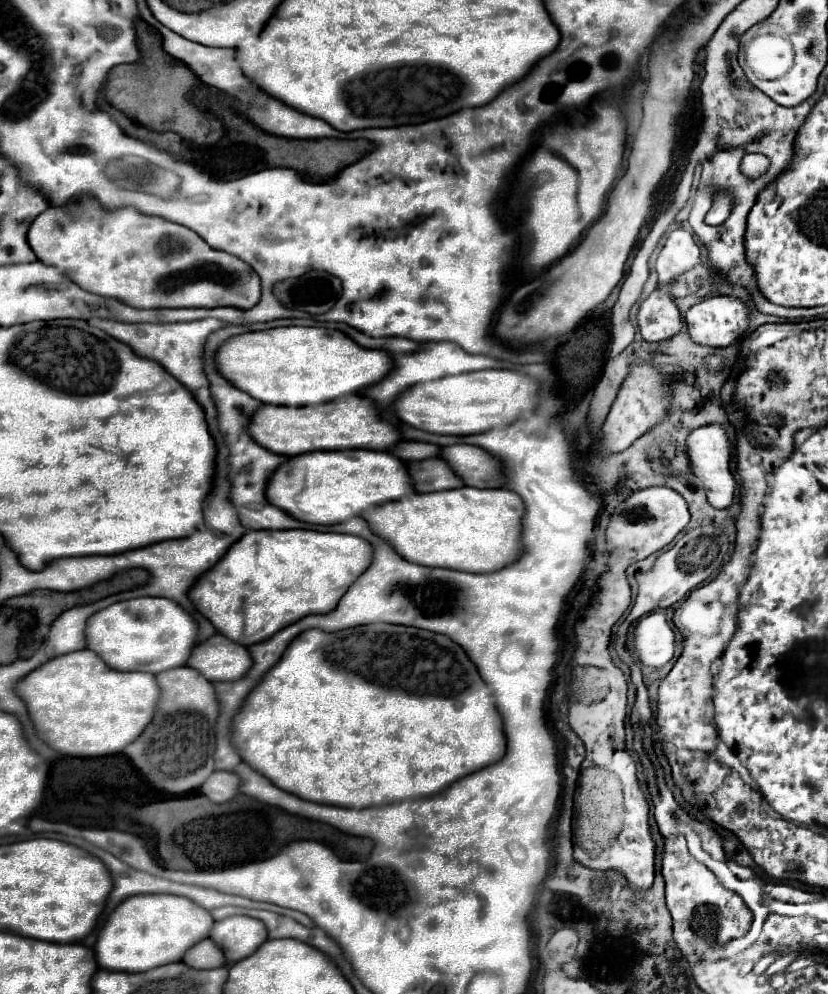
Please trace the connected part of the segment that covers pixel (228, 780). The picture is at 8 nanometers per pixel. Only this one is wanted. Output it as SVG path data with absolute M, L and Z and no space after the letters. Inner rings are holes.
M215 771L205 785L201 785L201 793L207 795L213 803L227 803L241 791L241 779L233 771Z

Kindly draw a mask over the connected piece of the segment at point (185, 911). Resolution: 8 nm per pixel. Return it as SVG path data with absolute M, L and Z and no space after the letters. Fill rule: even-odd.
M133 895L125 899L105 921L95 943L101 969L143 973L161 965L183 961L185 953L209 937L213 917L201 905L179 895Z

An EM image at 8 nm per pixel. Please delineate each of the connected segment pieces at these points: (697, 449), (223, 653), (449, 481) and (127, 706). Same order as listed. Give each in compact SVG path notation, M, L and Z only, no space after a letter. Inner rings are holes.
M711 423L705 427L695 429L689 437L687 437L687 447L689 447L689 461L691 461L691 471L701 479L705 491L707 491L707 499L713 507L717 509L725 509L733 503L735 497L735 487L737 481L729 469L729 451L731 451L731 443L727 437L727 431L723 425L719 423Z
M219 633L197 645L197 649L193 649L193 661L189 661L189 667L201 671L209 681L237 681L247 675L251 665L253 659L247 647Z
M441 457L429 461L415 461L407 465L409 473L413 473L413 485L417 485L419 493L435 493L463 487L461 477Z
M83 649L75 653L61 655L57 659L47 661L33 673L21 679L17 685L17 693L27 703L29 715L35 723L39 737L65 755L111 755L123 751L129 743L133 743L143 729L151 723L157 701L161 695L159 683L151 673L123 673L109 669L107 663L97 657L95 651Z

